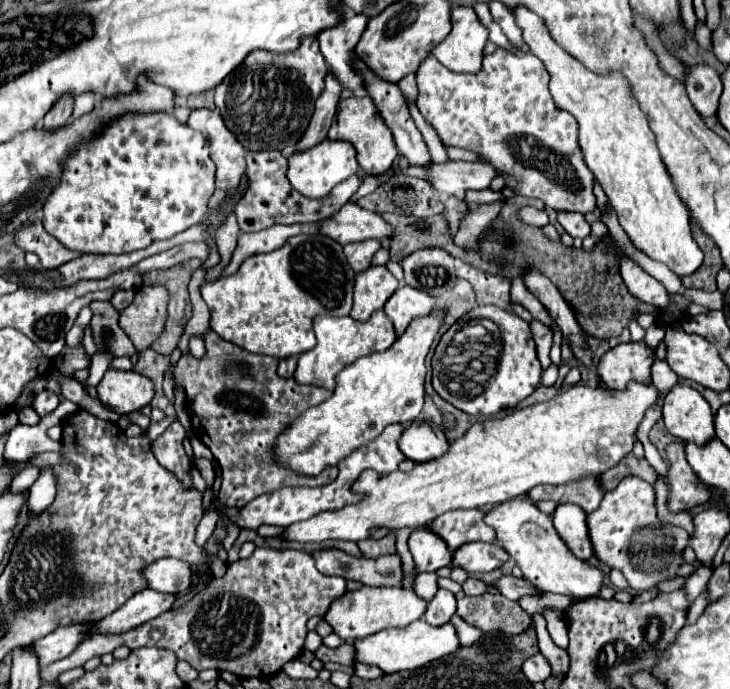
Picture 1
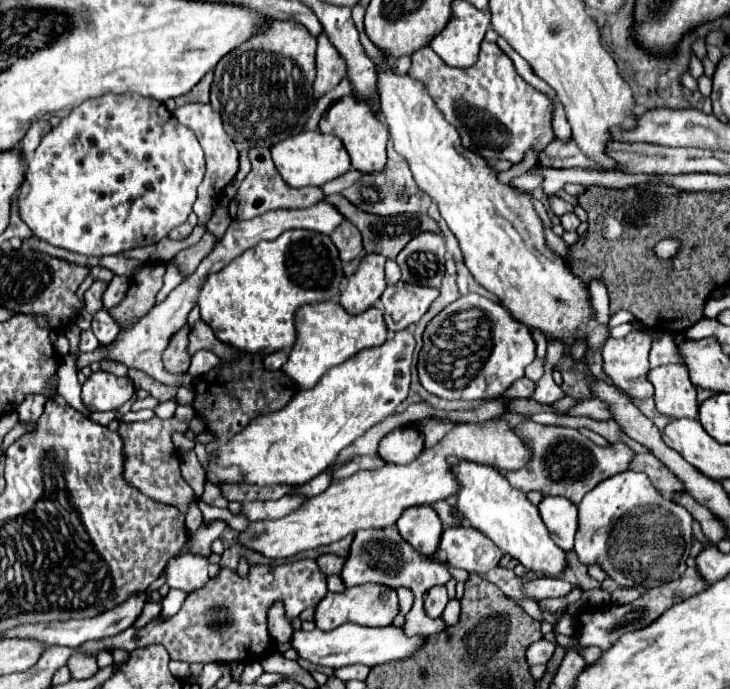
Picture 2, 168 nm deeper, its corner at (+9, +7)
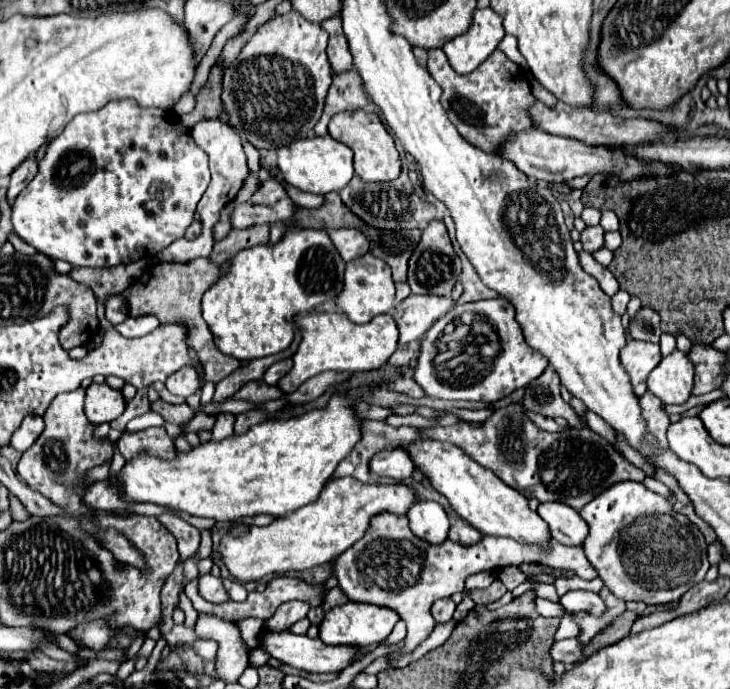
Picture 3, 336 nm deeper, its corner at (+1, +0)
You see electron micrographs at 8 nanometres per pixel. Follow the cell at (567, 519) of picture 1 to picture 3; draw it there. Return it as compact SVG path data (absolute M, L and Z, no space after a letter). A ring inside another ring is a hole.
M543 502L537 514L547 522L551 536L565 546L579 546L587 536L587 522L563 502Z

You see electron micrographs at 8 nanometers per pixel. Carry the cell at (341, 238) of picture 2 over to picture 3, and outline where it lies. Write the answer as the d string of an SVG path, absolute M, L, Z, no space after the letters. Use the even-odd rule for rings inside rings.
M341 228L341 230L329 230L329 238L333 240L335 248L339 250L341 258L345 262L353 260L359 254L365 254L369 250L367 238L355 230L355 228Z

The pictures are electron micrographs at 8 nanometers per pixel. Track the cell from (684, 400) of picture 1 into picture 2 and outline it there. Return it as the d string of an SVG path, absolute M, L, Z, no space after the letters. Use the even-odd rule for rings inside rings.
M663 365L651 369L647 379L655 387L655 405L659 413L673 419L697 419L697 393L695 385L689 381L685 365Z

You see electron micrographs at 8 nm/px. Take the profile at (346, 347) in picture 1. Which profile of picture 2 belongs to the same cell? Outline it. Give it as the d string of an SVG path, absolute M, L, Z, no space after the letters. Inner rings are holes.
M335 301L303 305L295 313L295 327L297 327L297 341L289 353L289 361L283 365L283 371L297 383L299 389L315 387L331 367L353 357L357 351L365 347L377 347L387 339L383 311L379 307L371 307L361 315L349 315Z

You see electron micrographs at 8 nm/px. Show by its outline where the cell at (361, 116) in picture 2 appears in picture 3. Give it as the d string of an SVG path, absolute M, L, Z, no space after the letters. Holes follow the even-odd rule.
M347 110L331 118L329 122L329 136L343 142L353 150L353 166L355 174L365 182L385 182L395 180L401 172L401 158L395 148L393 136L383 126L377 114L367 114L363 110Z

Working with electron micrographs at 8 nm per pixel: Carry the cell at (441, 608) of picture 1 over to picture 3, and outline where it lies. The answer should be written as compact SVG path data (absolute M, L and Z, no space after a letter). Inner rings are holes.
M441 598L431 608L431 614L433 614L433 618L435 618L437 624L449 622L453 618L453 612L455 612L455 602L451 598Z

